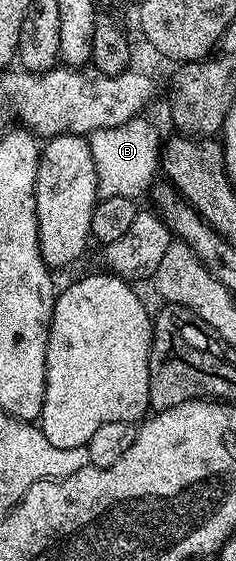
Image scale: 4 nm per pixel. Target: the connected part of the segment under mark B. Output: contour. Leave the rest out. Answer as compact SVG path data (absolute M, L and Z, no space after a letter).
M145 116L131 119L117 127L107 127L90 133L90 147L97 168L98 195L138 199L151 184L160 165L163 135Z

